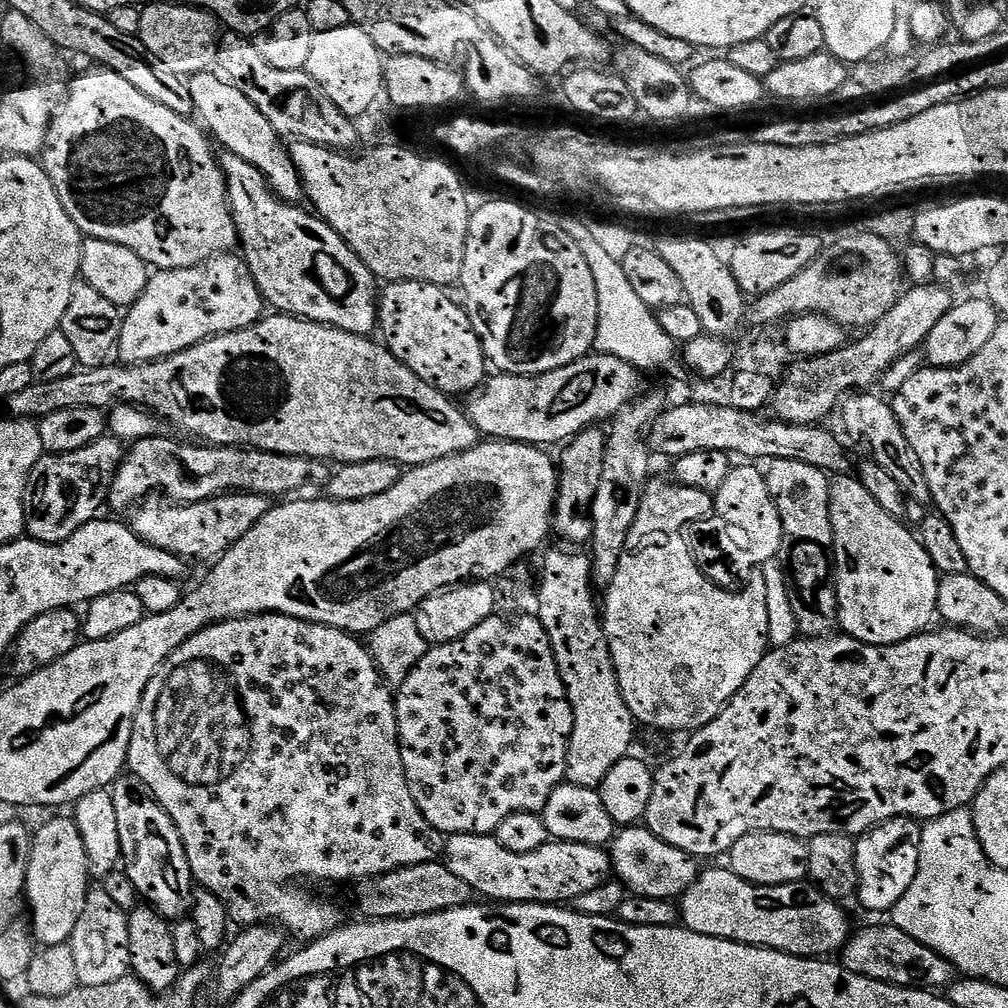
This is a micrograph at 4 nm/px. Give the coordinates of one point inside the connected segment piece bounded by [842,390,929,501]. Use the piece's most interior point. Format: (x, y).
(869, 418)

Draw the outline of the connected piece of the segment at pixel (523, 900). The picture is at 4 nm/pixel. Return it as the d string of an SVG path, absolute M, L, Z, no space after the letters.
M458 834L448 836L443 859L449 870L458 874L462 882L466 882L473 893L489 896L489 901L500 904L554 904L567 905L568 900L576 900L579 896L588 896L596 892L613 875L612 857L601 845L579 844L565 840L552 840L530 854L514 854L514 850L506 850L502 842L498 842L495 835L475 836L474 834Z

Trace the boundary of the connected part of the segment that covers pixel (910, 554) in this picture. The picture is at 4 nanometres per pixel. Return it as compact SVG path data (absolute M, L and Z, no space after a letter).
M840 474L831 481L832 493L830 494L830 518L832 519L832 533L834 542L832 543L831 558L834 561L834 583L836 585L836 620L841 624L843 635L852 636L860 640L863 644L897 644L903 640L909 640L912 636L918 636L922 632L927 632L933 627L932 619L937 619L938 613L936 606L938 604L938 586L940 585L940 576L938 575L934 562L920 545L917 533L912 528L908 529L904 522L892 517L882 510L870 496L868 490L860 483L859 479L852 474Z

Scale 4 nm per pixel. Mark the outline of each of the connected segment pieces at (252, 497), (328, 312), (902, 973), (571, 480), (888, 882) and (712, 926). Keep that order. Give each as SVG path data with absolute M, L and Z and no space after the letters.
M253 492L221 494L211 500L199 500L193 504L177 504L164 498L148 498L131 513L133 516L132 520L130 519L130 527L134 534L138 534L138 538L142 538L150 546L158 546L170 554L182 556L185 561L212 562L233 548L266 515L269 507L269 497Z
M221 151L218 159L228 187L228 205L236 227L238 248L265 301L285 316L301 316L304 320L329 324L355 336L371 337L378 328L378 284L348 243L319 216L311 211L303 212L303 207L286 204L277 198L261 172L250 166L250 162L242 162L238 154Z
M891 926L864 928L857 936L850 937L842 963L854 974L881 980L884 984L897 984L900 988L944 990L954 979L954 969L949 960L943 960L934 950L910 938L910 934Z
M593 426L585 432L579 432L567 441L560 460L558 456L556 506L552 510L552 526L555 535L569 540L572 543L569 545L572 546L587 545L592 538L592 503L598 494L598 482L602 482L602 462L606 443L606 432L602 429L603 427Z
M897 817L876 825L855 841L853 873L858 880L858 900L870 912L891 911L917 874L921 825L909 817Z
M723 866L724 868L712 868L709 872L701 871L694 883L689 886L682 896L679 897L678 907L680 909L680 920L683 927L690 929L692 932L697 932L703 936L710 938L722 938L723 940L733 940L739 944L757 944L760 948L773 948L779 952L788 952L792 956L806 956L809 958L824 958L828 952L836 952L848 940L848 916L831 900L828 896L823 896L819 887L813 886L808 882L798 884L779 884L778 886L762 886L761 884L751 884L742 878L738 878L738 874L732 872L731 867Z

